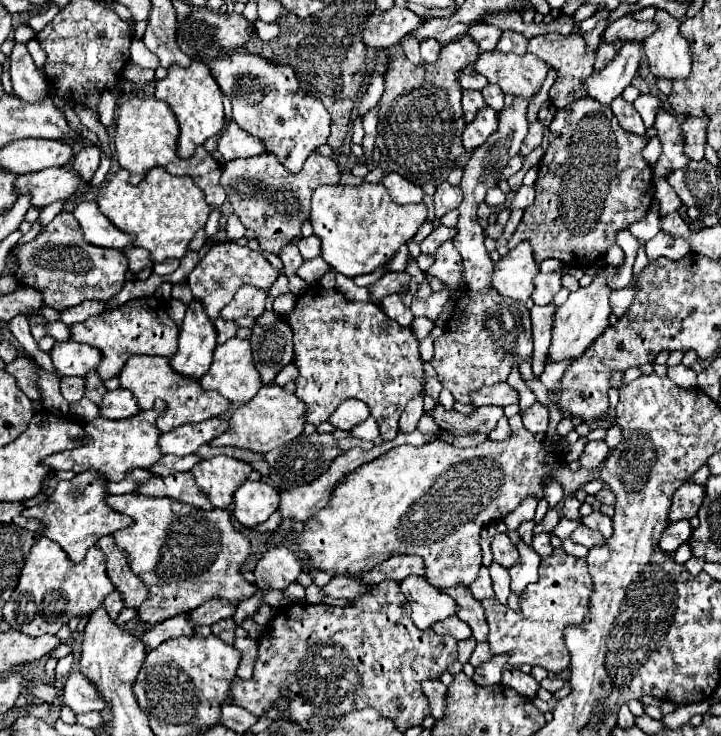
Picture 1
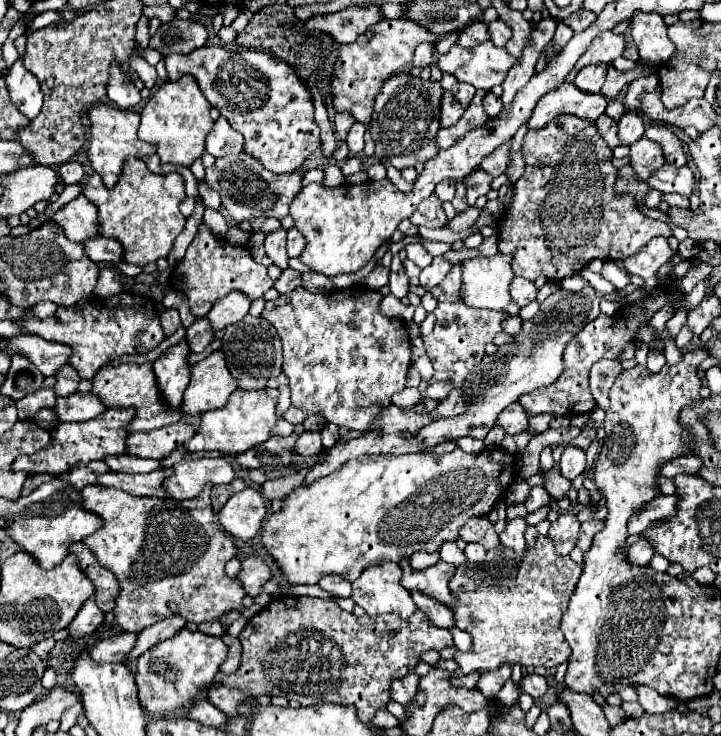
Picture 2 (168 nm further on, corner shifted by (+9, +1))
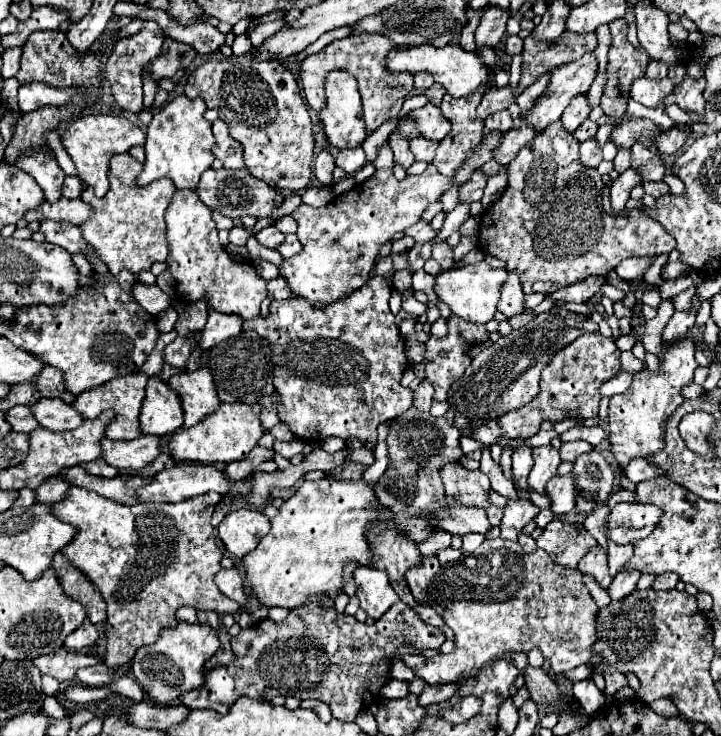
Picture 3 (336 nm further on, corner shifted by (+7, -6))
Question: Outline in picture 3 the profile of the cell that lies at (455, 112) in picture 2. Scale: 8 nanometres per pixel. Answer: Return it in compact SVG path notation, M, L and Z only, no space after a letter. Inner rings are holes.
M428 103L422 109L412 111L412 117L418 121L420 133L426 139L442 141L452 131L452 125L448 125L448 119L440 113L440 107L434 103Z

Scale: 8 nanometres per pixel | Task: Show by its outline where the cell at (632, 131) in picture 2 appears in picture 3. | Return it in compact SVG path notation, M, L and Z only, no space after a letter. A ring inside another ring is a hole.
M618 149L618 155L616 155L616 159L614 159L614 169L618 171L618 173L622 173L624 169L628 169L630 167L630 149Z

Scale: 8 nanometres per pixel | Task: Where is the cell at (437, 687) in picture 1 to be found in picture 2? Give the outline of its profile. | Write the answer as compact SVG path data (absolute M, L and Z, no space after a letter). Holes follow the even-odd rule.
M410 672L410 674L406 674L406 678L400 678L390 686L392 700L396 700L400 704L408 704L416 696L416 688L418 688L418 674Z

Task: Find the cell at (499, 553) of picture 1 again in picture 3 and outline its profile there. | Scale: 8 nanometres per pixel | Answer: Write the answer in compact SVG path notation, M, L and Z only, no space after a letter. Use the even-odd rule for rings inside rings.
M408 409L406 413L402 413L400 417L396 417L390 435L388 435L388 451L390 451L390 465L386 469L386 473L380 477L380 485L376 487L376 495L380 497L380 501L384 501L384 505L388 505L390 509L408 513L408 515L426 514L431 517L434 524L452 535L468 535L468 533L482 533L486 535L490 531L490 521L486 517L486 513L478 507L466 507L460 505L458 501L454 501L452 497L446 497L445 493L440 493L442 489L442 481L440 481L440 467L444 467L448 461L458 461L464 453L458 445L458 433L454 431L454 411L450 409L446 415L442 417L432 417L430 413L420 413L418 409Z

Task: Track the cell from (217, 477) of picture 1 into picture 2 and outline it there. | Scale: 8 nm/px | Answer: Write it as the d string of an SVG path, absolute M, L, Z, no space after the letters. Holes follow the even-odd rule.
M226 458L182 460L174 464L174 474L164 480L164 486L170 498L188 500L196 498L206 482L230 484L234 476L236 474Z

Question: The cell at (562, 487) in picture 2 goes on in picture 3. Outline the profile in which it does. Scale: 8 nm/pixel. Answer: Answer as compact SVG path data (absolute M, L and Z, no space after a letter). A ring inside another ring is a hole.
M550 445L534 447L534 467L528 475L528 485L540 495L546 495L546 483L556 475L558 465L560 455L556 449L552 449Z

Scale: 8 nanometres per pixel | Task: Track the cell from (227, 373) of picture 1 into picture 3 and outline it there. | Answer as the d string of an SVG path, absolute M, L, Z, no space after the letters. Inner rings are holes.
M200 367L192 373L180 373L170 379L172 389L180 393L184 405L184 427L200 423L220 407L218 391L208 367Z

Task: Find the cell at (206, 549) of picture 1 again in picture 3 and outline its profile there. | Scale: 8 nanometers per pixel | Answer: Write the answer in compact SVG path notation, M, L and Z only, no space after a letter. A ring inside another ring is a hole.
M72 487L64 501L54 505L54 513L64 523L70 523L78 529L78 535L64 547L64 555L72 561L72 565L80 567L90 581L94 581L96 589L102 593L108 605L106 619L106 637L108 637L108 653L104 663L108 667L124 665L132 659L134 649L142 645L152 645L160 639L164 629L176 627L176 611L184 605L194 607L196 611L216 611L238 613L240 605L230 597L224 597L214 583L216 573L222 569L220 561L224 557L222 549L216 543L214 527L210 525L210 517L214 507L220 503L222 495L208 491L200 497L192 497L192 501L182 503L136 503L136 505L120 505L98 493L92 493L84 487Z

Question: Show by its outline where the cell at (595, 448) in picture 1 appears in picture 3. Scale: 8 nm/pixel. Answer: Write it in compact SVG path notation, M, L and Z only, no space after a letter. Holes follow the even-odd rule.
M572 473L556 475L548 481L548 497L552 499L552 511L556 515L566 515L574 509L576 489L576 477Z

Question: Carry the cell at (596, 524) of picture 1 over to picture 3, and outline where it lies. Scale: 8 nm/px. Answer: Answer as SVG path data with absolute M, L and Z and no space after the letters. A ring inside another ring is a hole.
M596 543L594 547L590 547L588 553L580 559L578 571L580 571L580 573L594 575L596 581L598 581L604 589L608 589L608 585L610 585L610 581L612 581L612 577L610 577L610 573L608 573L606 553L604 553L604 549L602 549L598 543Z

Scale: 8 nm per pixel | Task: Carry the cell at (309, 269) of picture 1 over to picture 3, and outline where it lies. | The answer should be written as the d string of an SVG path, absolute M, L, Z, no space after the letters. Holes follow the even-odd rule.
M276 277L272 281L268 281L268 295L272 299L290 299L294 297L288 281L284 281L284 277Z

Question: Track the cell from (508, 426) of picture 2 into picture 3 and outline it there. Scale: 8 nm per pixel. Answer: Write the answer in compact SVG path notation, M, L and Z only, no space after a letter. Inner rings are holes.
M490 421L490 423L486 423L484 427L480 427L480 429L476 431L476 439L478 439L480 443L484 443L484 445L494 445L494 443L498 443L500 439L504 439L504 435L502 435L500 425L498 425L496 421Z

